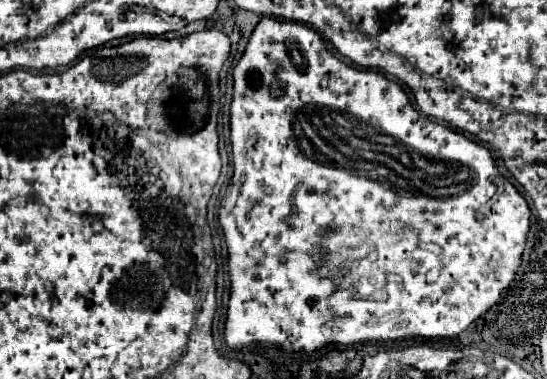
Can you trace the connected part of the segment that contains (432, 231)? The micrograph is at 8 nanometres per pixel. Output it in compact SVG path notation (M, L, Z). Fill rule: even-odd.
M261 18L251 34L243 58L233 70L233 78L235 94L231 104L231 146L235 176L219 210L229 246L231 298L225 322L225 338L229 346L271 342L287 350L313 352L333 342L353 346L367 340L387 342L411 336L451 338L481 318L499 300L499 294L513 282L519 268L529 232L531 210L515 186L499 176L497 164L485 146L425 118L413 110L405 90L397 82L387 80L379 72L347 66L327 50L315 30L297 22Z

